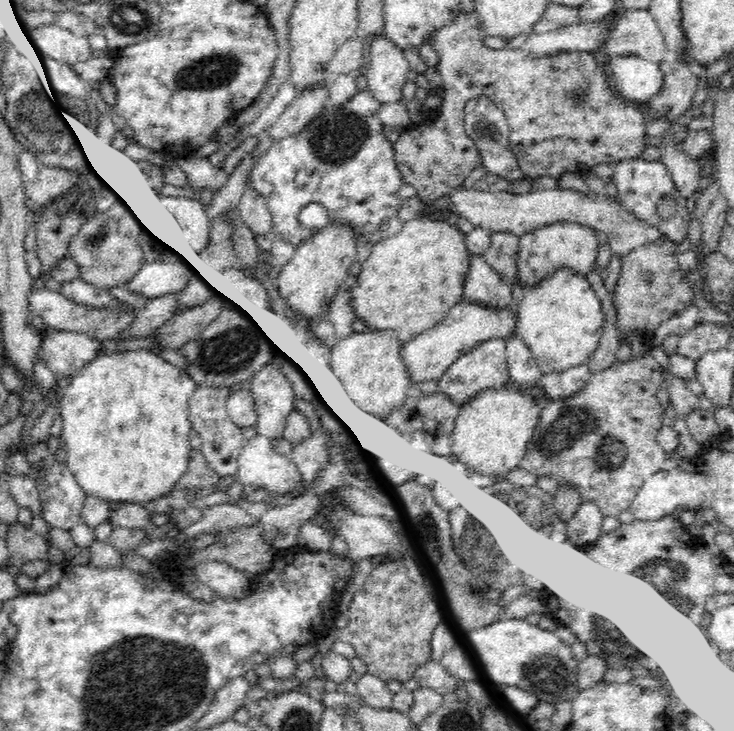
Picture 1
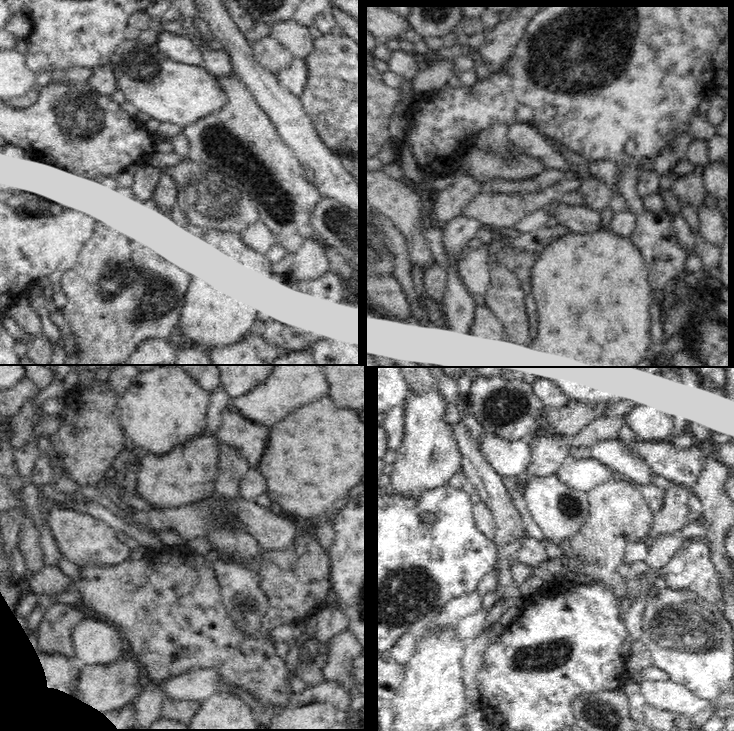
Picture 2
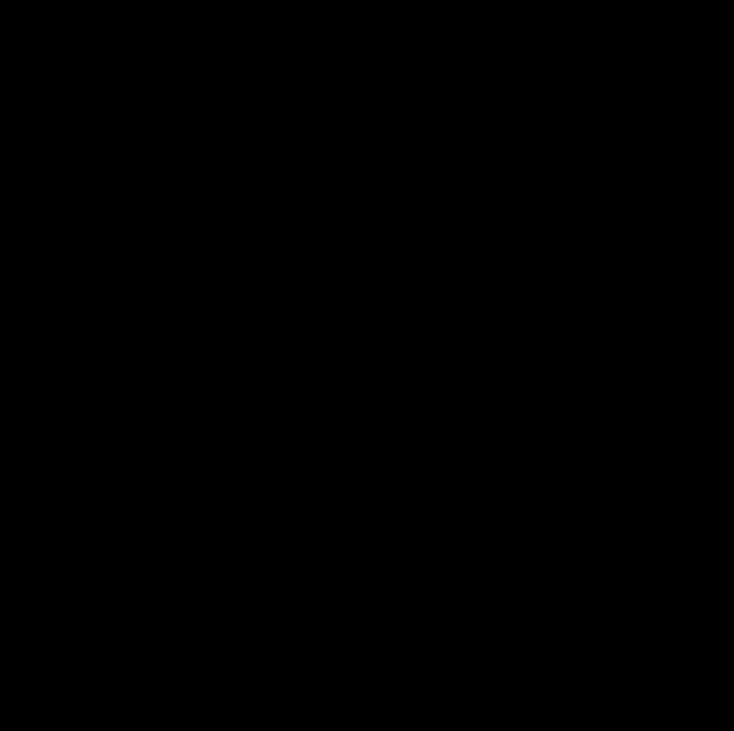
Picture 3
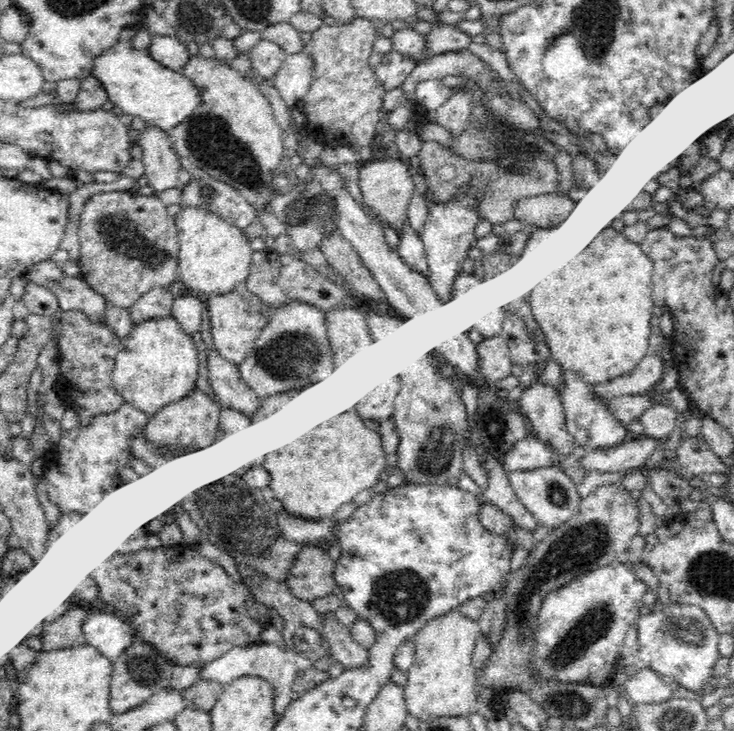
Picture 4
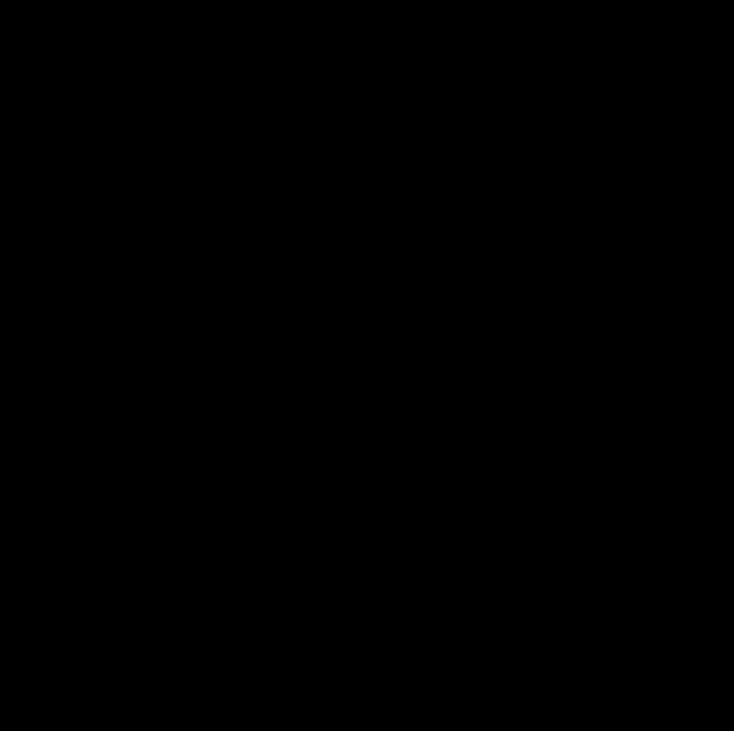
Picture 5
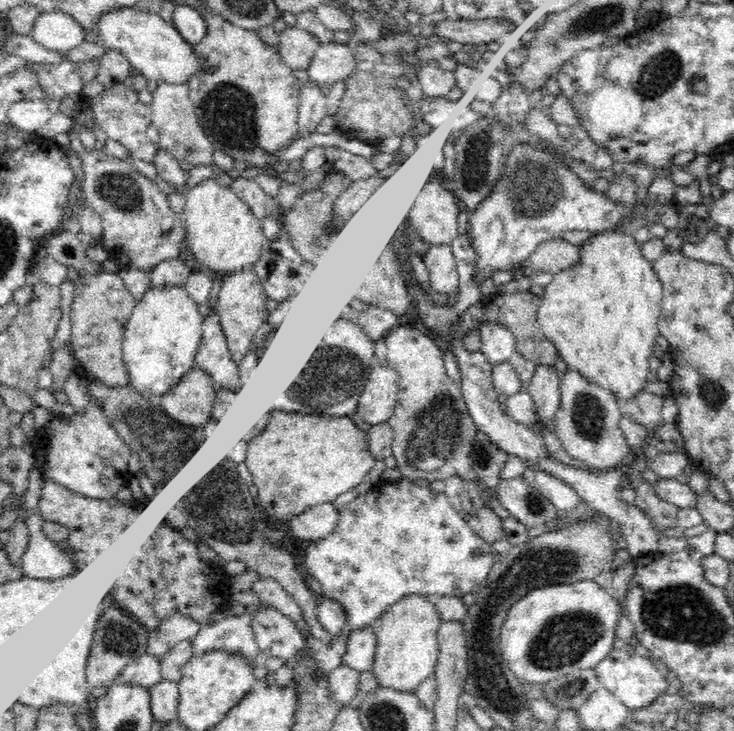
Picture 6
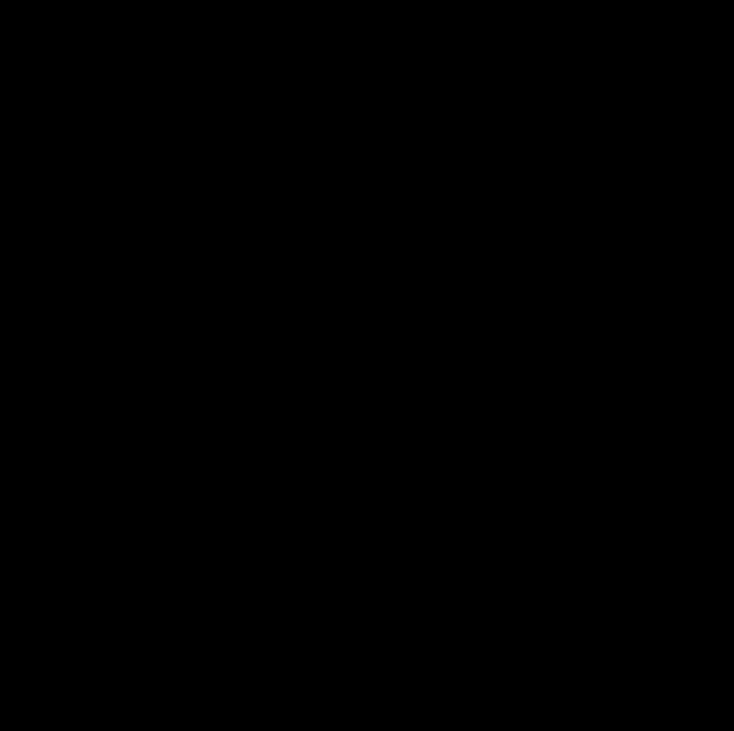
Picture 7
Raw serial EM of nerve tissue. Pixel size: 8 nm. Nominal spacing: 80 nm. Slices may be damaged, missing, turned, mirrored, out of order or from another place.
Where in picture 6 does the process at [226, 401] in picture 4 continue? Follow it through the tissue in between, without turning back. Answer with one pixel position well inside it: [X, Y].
[214, 356]

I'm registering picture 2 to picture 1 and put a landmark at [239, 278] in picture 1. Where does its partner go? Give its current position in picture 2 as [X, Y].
[500, 462]

